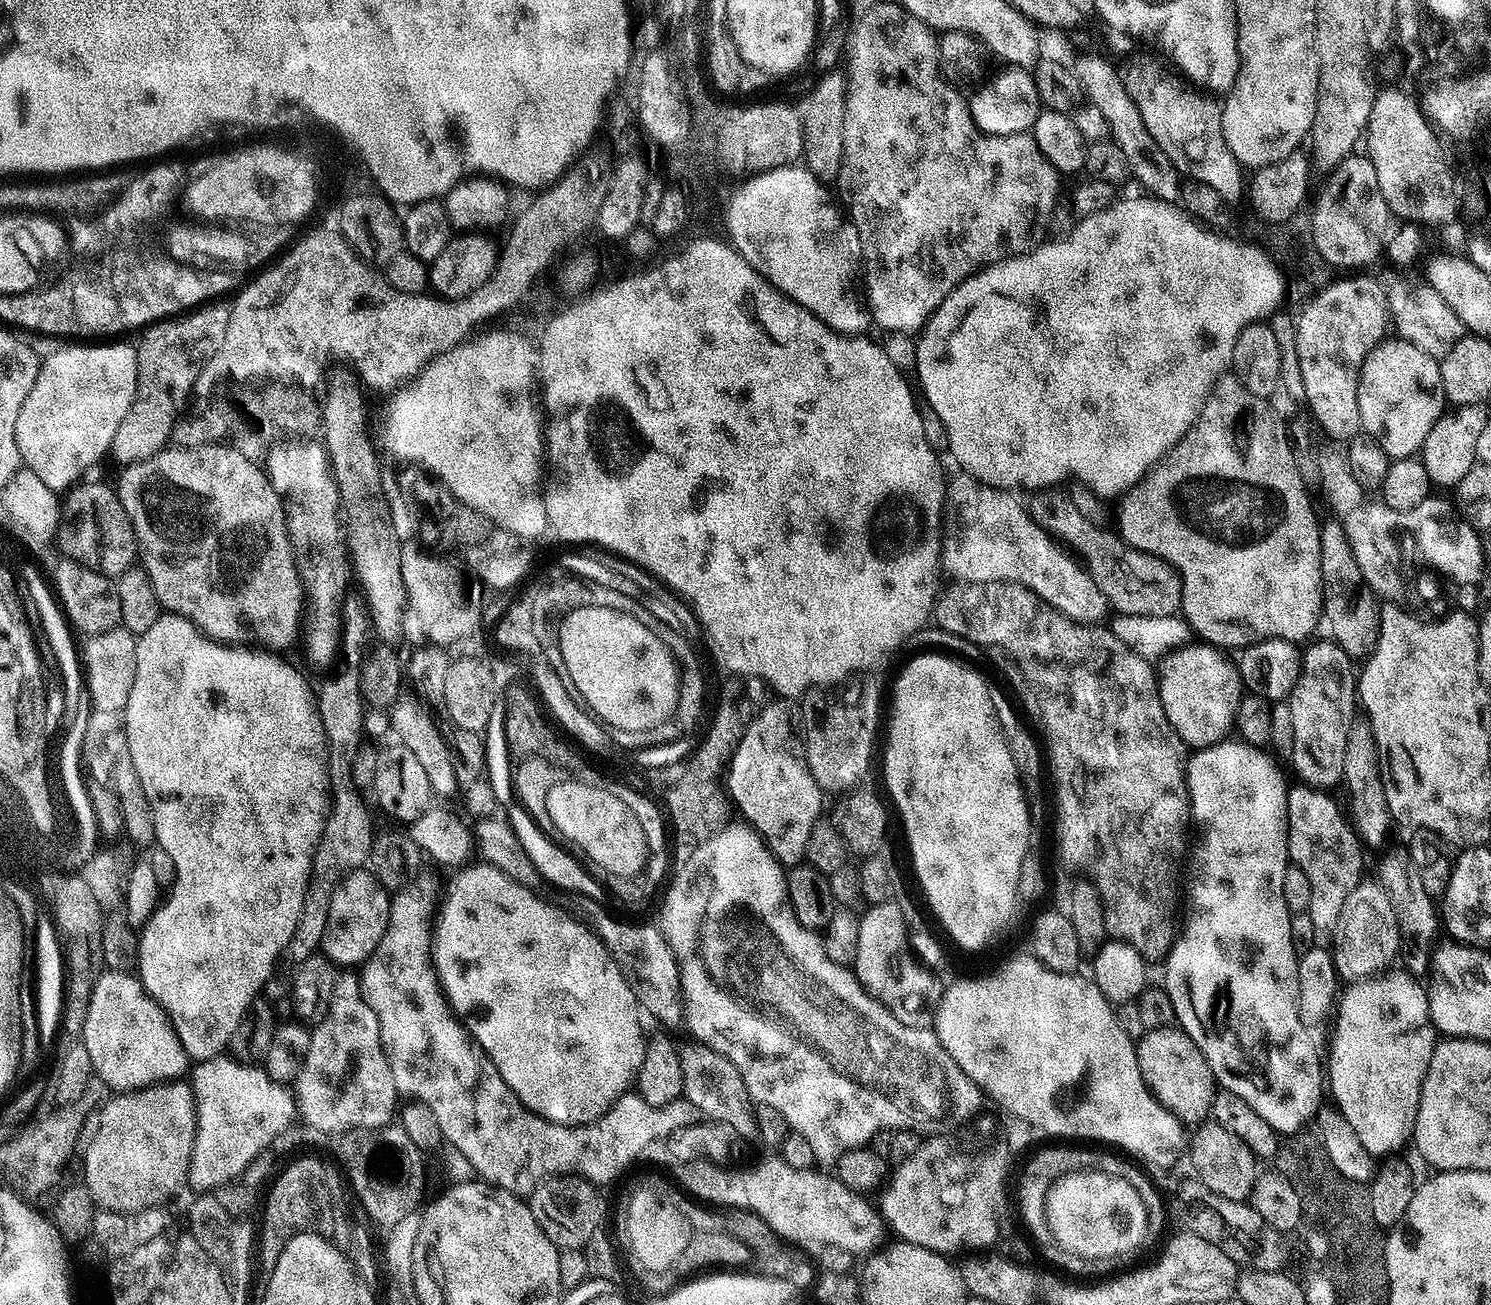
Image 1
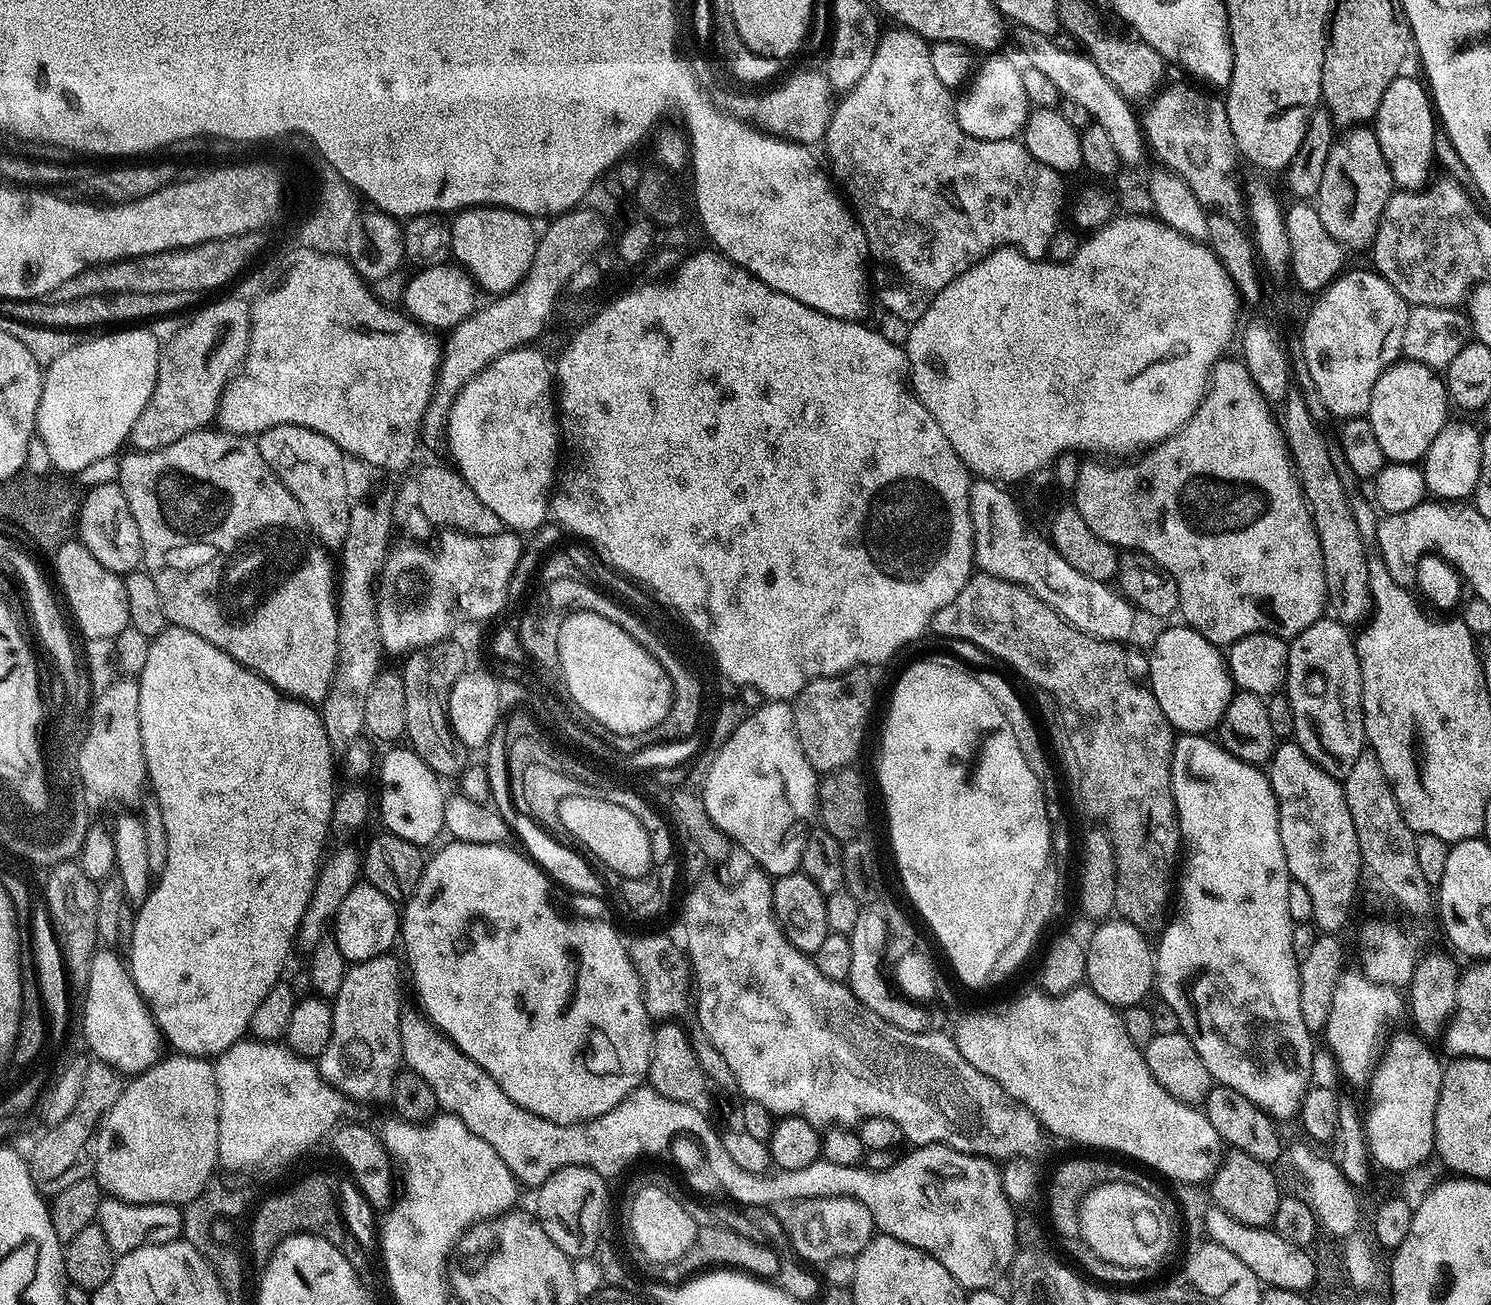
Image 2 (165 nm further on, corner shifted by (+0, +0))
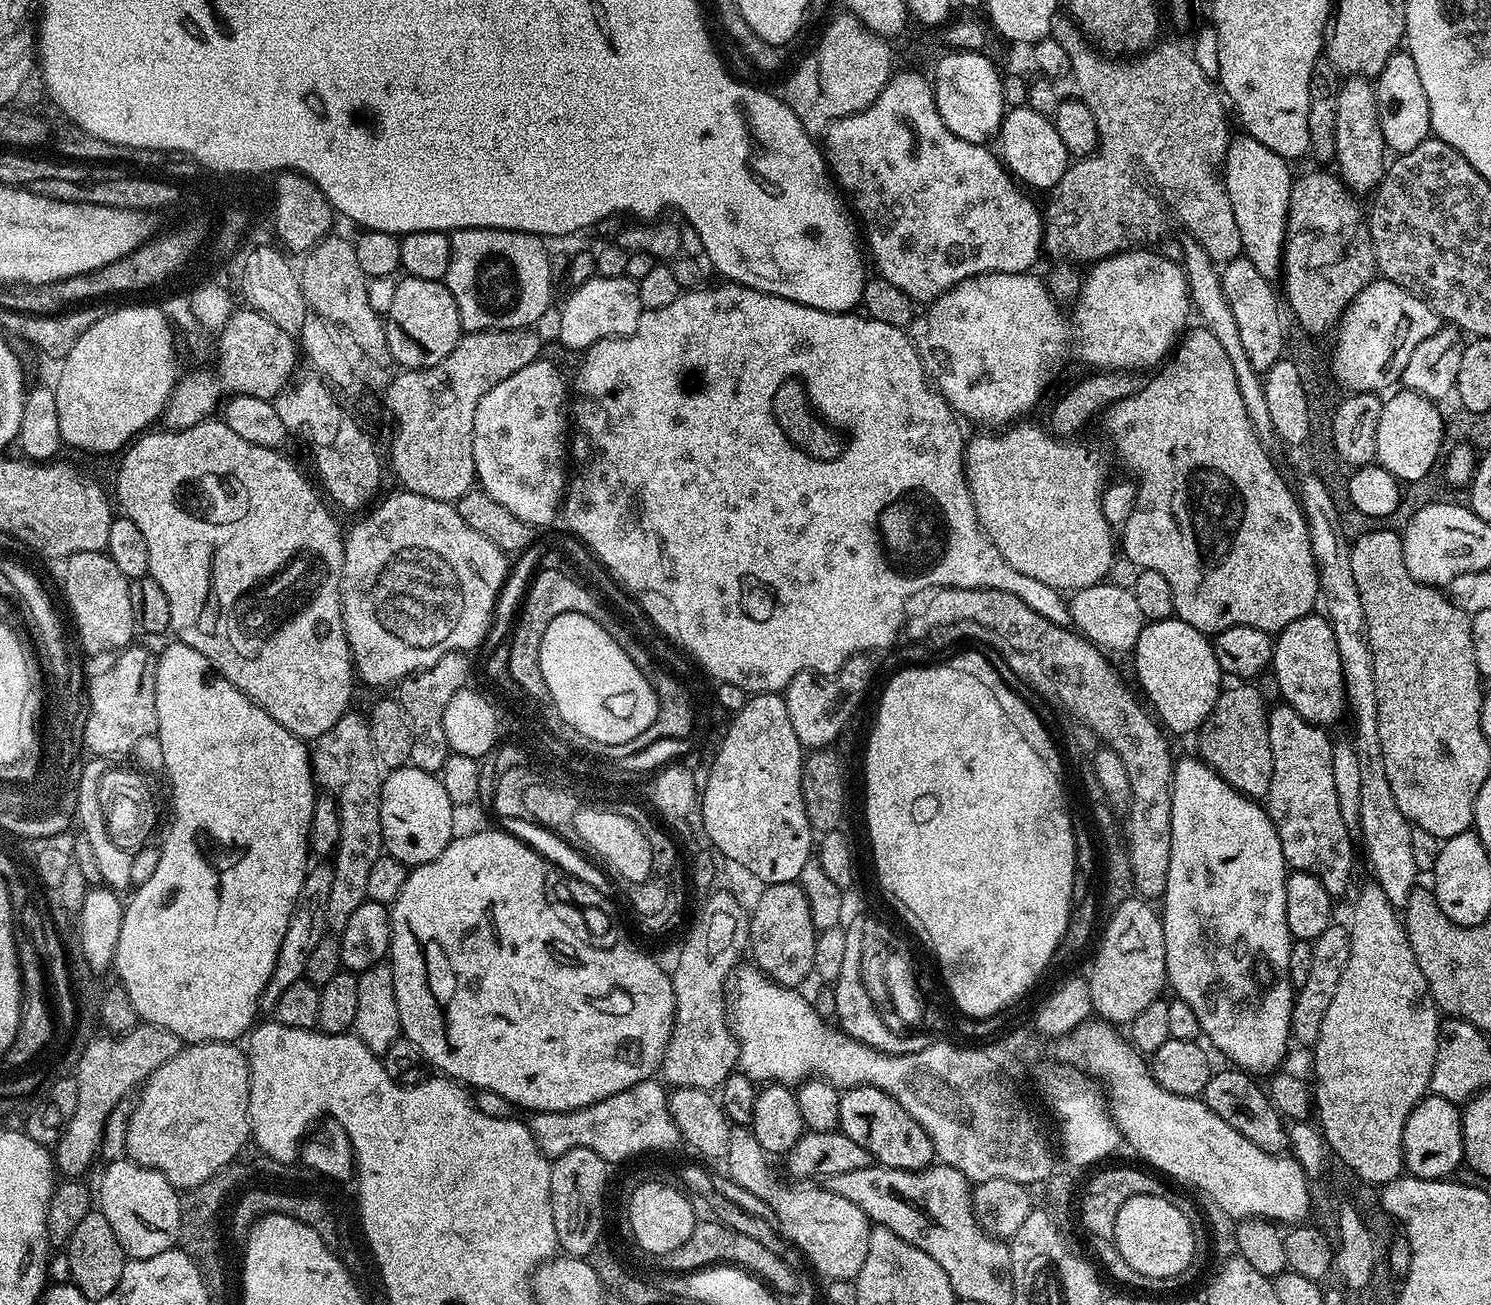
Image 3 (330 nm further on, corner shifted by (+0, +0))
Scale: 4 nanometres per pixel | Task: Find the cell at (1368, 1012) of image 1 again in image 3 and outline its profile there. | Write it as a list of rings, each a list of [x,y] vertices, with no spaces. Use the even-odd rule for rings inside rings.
[[[1425,1095],[1419,1104],[1415,1104],[1412,1113],[1406,1118],[1404,1126],[1404,1166],[1411,1175],[1419,1180],[1443,1180],[1453,1175],[1452,1170],[1464,1164],[1464,1135],[1460,1125],[1461,1109],[1446,1098]]]

